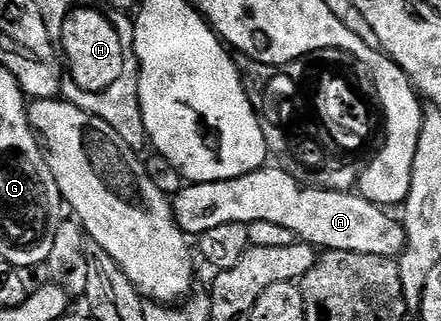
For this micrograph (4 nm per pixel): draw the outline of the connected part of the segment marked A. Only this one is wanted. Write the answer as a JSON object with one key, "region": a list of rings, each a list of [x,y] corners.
{"region":[[[264,165],[258,171],[245,173],[241,177],[233,177],[225,181],[209,181],[208,183],[187,183],[178,195],[174,196],[175,219],[189,237],[198,237],[209,233],[209,229],[218,229],[221,225],[234,223],[252,223],[253,221],[270,221],[290,229],[296,240],[309,243],[323,251],[352,251],[353,253],[369,253],[373,257],[389,257],[398,260],[407,247],[407,234],[402,222],[395,219],[378,203],[370,203],[364,195],[351,191],[329,191],[323,187],[307,186],[299,183],[289,173],[276,165]]]}

